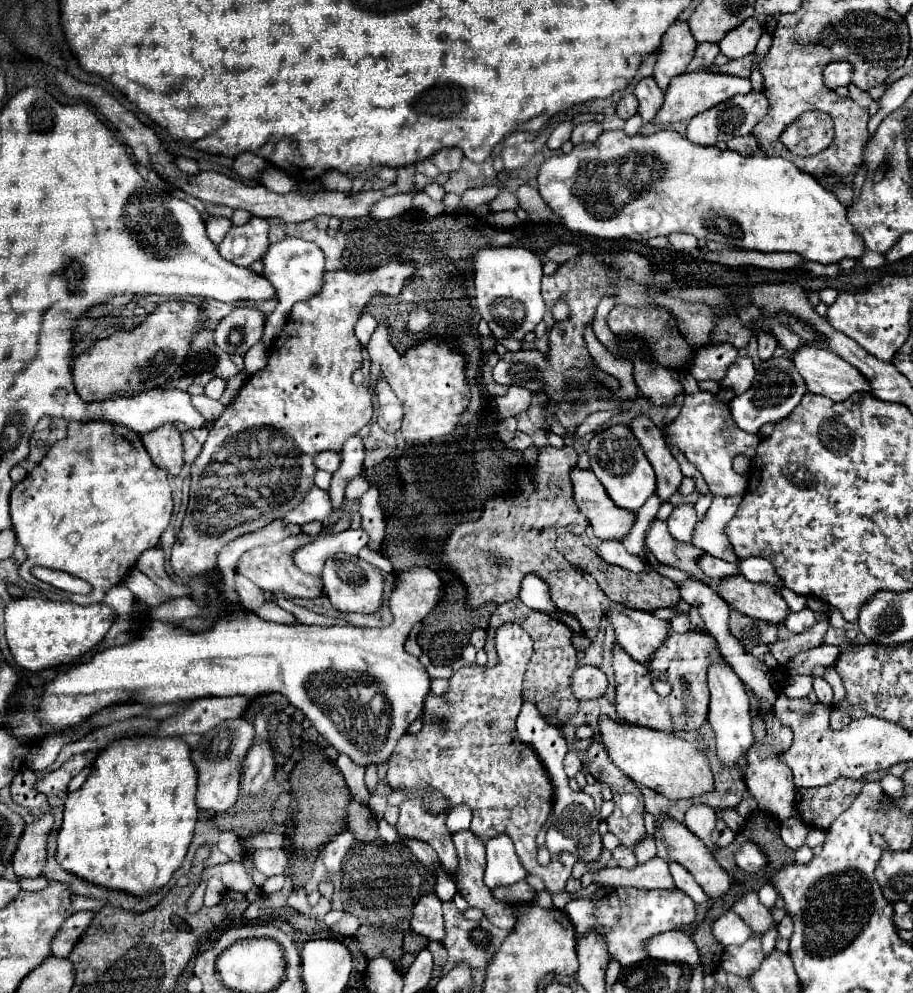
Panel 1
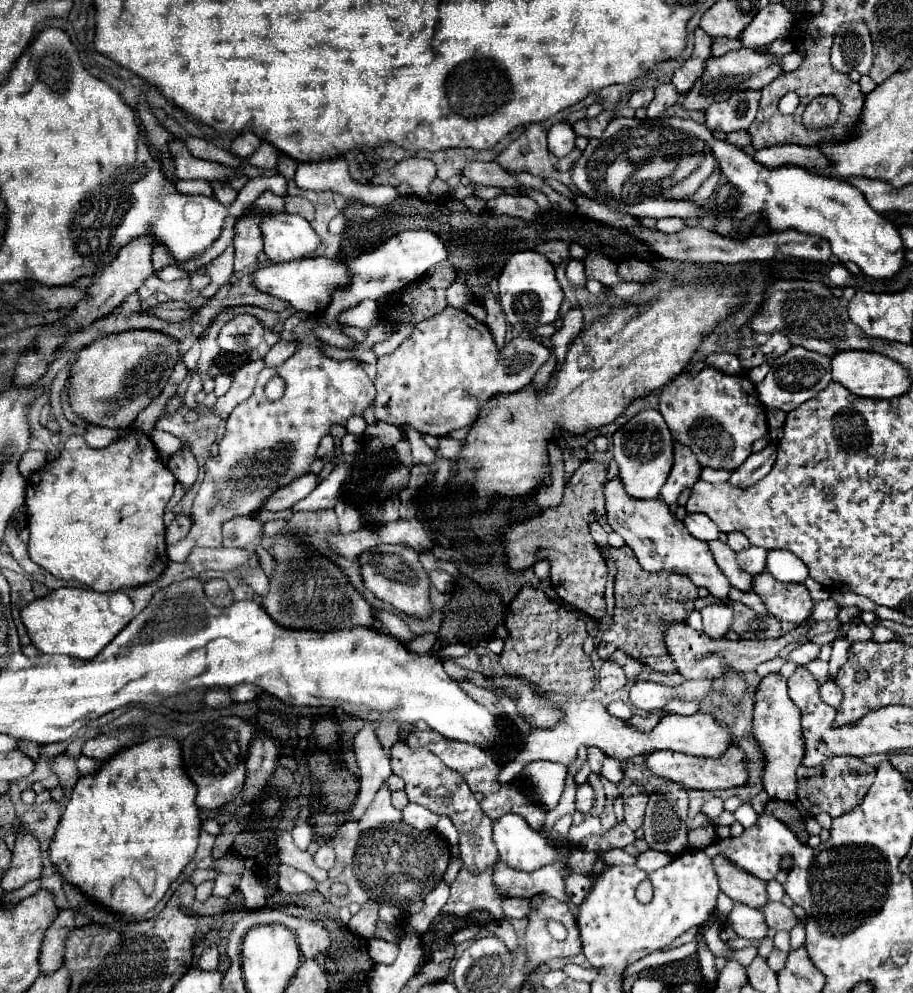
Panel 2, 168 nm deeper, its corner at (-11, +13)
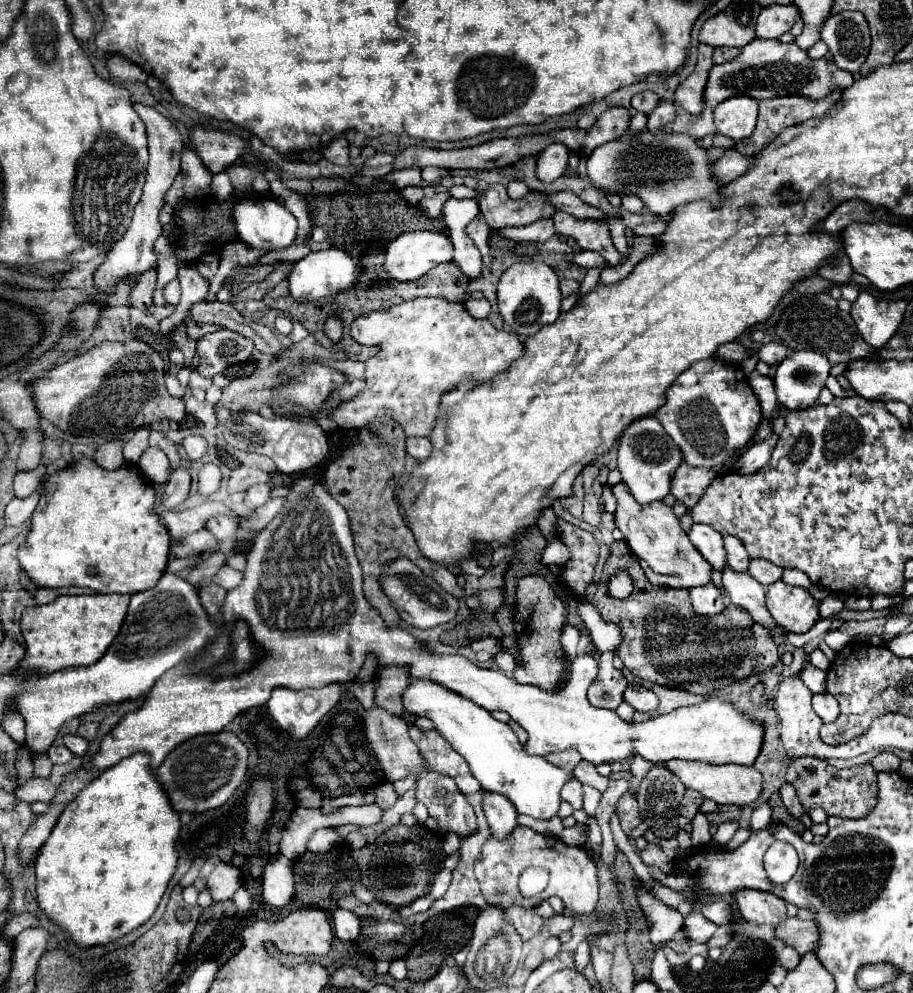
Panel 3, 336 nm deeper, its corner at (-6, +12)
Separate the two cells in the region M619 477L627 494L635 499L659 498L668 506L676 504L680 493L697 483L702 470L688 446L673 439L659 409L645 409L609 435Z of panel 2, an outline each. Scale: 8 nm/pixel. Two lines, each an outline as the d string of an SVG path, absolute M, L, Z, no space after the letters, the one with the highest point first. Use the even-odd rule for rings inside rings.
M645 409L609 435L619 477L627 494L635 499L659 498L673 465L673 437L659 409Z
M673 439L673 465L666 483L662 485L660 499L668 506L676 504L680 493L691 489L697 483L702 470L696 456L688 446Z

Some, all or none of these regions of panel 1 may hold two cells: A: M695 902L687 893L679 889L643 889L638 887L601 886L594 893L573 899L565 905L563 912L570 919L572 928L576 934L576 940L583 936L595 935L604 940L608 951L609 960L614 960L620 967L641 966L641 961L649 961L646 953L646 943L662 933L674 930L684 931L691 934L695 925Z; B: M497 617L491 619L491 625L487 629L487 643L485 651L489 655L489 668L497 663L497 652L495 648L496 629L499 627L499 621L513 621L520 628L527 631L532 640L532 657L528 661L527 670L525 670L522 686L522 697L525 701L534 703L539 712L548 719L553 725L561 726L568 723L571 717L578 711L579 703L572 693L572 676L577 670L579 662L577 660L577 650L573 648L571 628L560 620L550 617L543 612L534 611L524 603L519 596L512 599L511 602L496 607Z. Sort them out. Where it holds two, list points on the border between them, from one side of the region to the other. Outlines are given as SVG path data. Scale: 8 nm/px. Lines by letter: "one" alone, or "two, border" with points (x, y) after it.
A: one
B: one

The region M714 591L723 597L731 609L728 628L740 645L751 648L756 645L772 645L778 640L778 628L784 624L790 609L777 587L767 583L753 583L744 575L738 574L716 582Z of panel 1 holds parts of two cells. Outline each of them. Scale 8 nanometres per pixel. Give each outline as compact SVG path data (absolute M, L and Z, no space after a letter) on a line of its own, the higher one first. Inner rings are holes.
M742 574L716 582L714 591L723 597L730 609L773 626L784 624L790 612L777 587L753 583Z
M732 609L728 618L728 628L732 636L735 636L744 648L763 644L772 645L778 640L778 626L764 623L759 619L751 619L751 617Z

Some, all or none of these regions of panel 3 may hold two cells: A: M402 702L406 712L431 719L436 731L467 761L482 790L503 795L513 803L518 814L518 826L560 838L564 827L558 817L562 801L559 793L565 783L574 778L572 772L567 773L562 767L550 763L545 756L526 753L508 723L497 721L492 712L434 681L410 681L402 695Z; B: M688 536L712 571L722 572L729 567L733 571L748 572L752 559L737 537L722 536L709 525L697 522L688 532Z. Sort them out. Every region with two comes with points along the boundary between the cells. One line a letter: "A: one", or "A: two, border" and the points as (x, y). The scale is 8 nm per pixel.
A: two, border (518, 814), (523, 813), (545, 820), (555, 815), (557, 816)
B: two, border (724, 536), (723, 546), (728, 566)

